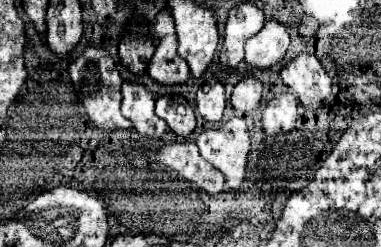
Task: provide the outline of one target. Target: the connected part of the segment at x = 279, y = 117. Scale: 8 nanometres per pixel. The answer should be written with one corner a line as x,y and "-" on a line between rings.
282,93
270,99
262,109
262,127
270,137
276,137
294,127
296,113
296,97
292,93

